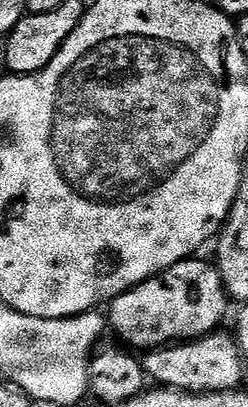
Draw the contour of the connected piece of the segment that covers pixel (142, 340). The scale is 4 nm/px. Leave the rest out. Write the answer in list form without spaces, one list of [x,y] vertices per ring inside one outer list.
[[[201,258],[180,260],[160,276],[127,289],[108,305],[108,327],[114,328],[118,338],[130,344],[130,349],[156,350],[174,342],[196,340],[222,327],[227,297],[221,276],[210,261],[208,264],[197,259]]]

